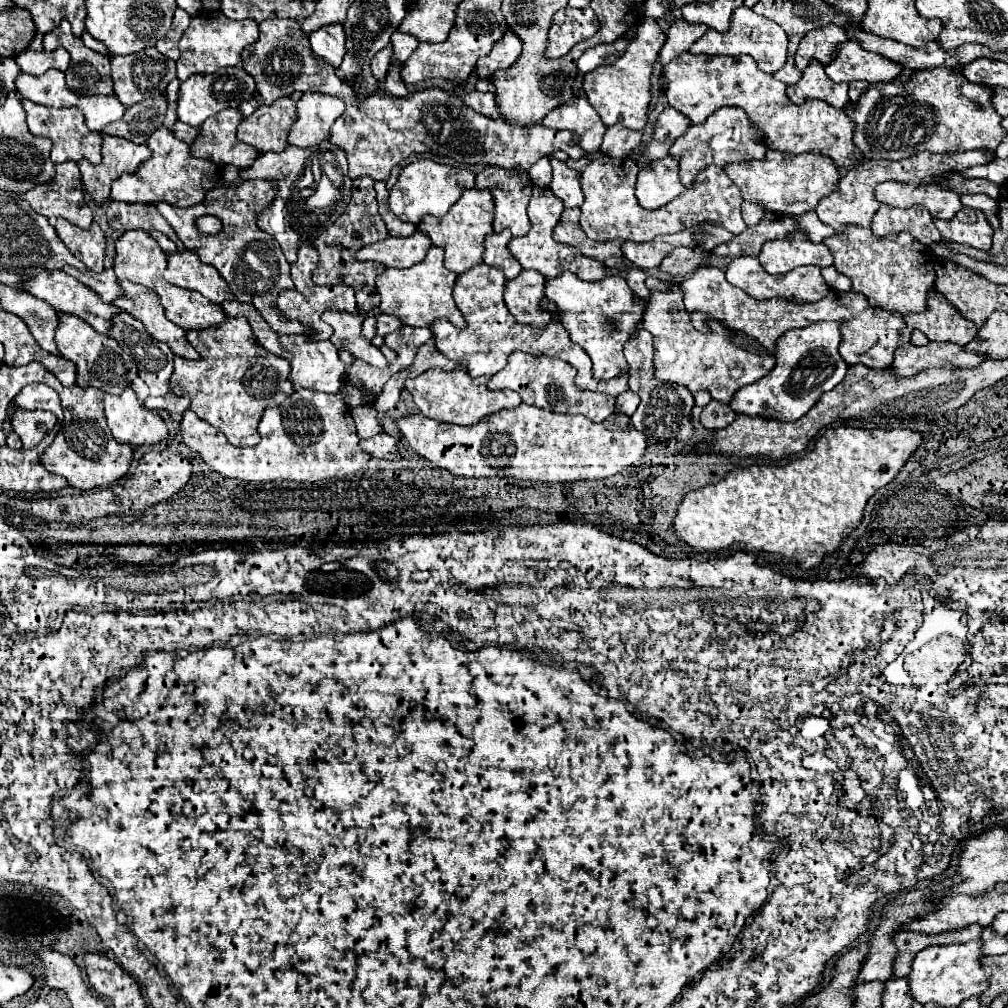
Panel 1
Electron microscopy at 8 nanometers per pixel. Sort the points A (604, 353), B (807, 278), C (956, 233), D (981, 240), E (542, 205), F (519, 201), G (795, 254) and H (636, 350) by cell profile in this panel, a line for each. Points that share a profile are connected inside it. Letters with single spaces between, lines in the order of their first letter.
A
B
C D
E
F
G
H

